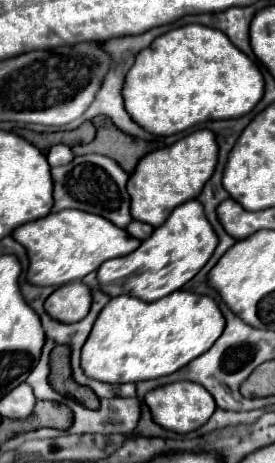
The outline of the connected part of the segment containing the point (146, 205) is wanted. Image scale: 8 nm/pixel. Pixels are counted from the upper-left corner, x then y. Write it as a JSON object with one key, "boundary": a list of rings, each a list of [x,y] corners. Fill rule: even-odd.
{"boundary":[[[196,130],[176,144],[168,148],[154,150],[146,154],[132,178],[128,180],[128,192],[132,196],[132,218],[140,222],[148,222],[150,226],[158,228],[168,220],[172,210],[188,200],[194,200],[208,178],[212,178],[218,164],[218,142],[212,130]]]}

